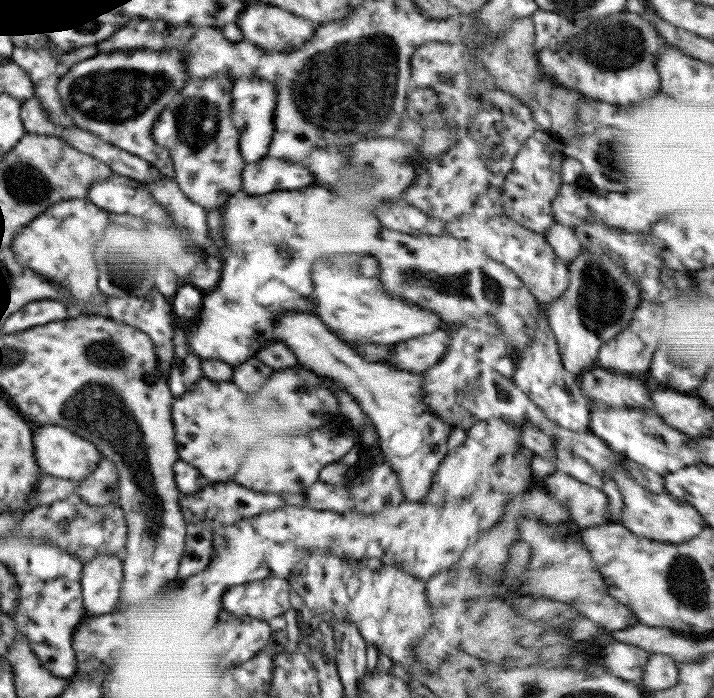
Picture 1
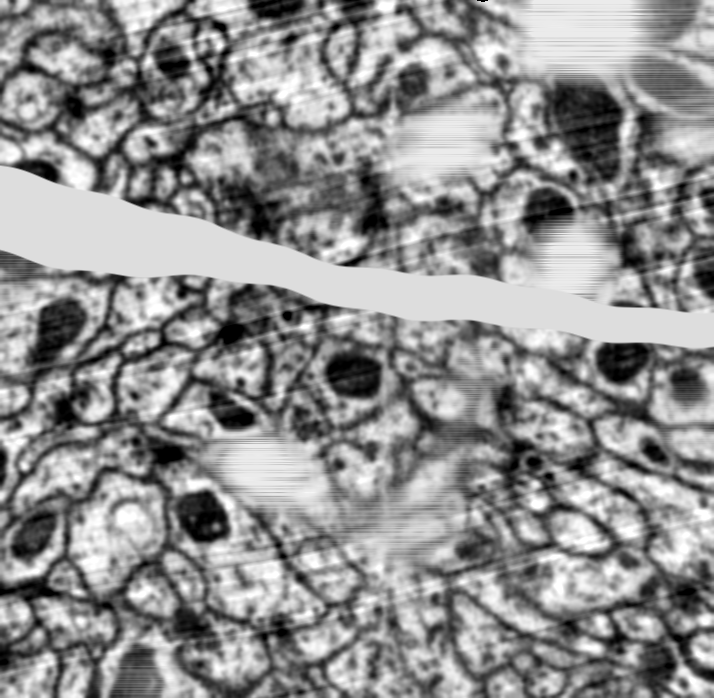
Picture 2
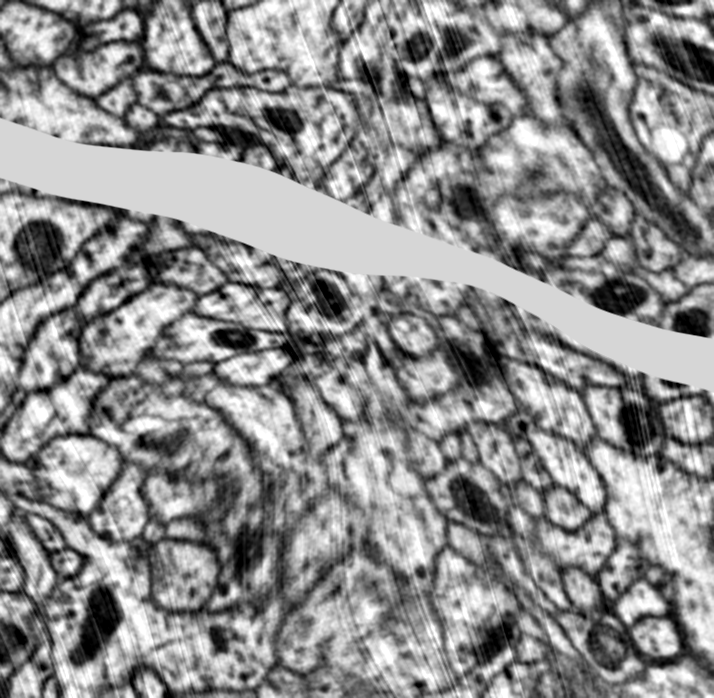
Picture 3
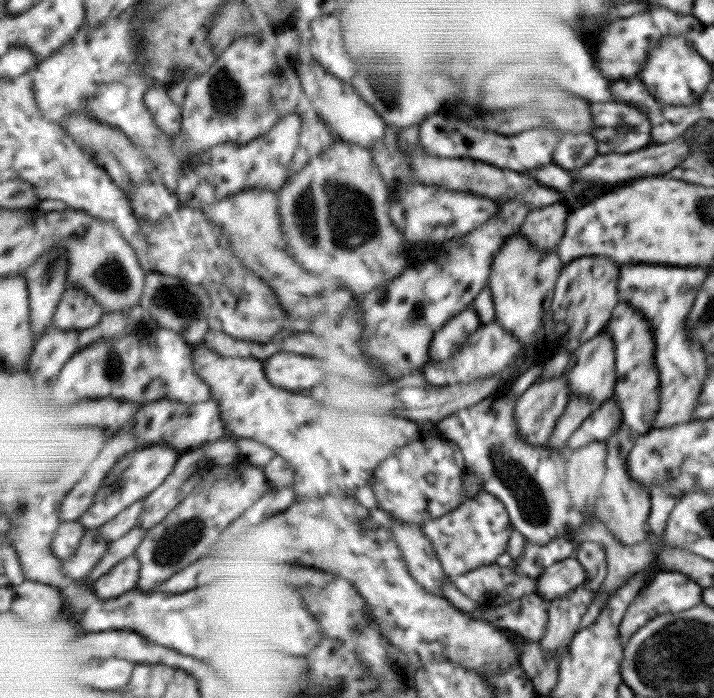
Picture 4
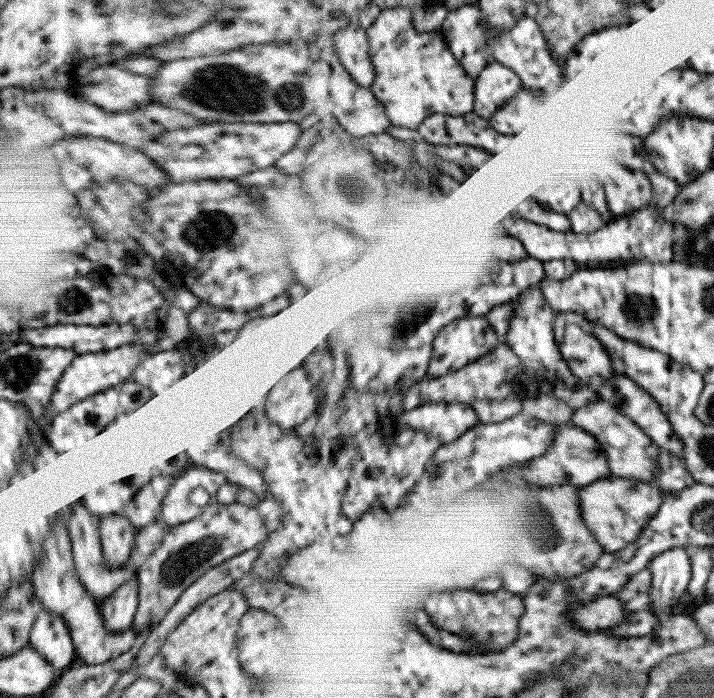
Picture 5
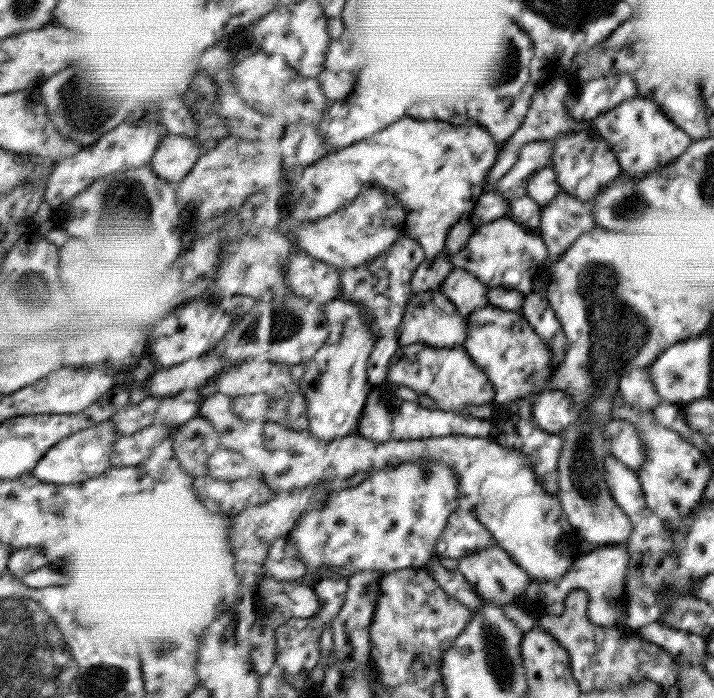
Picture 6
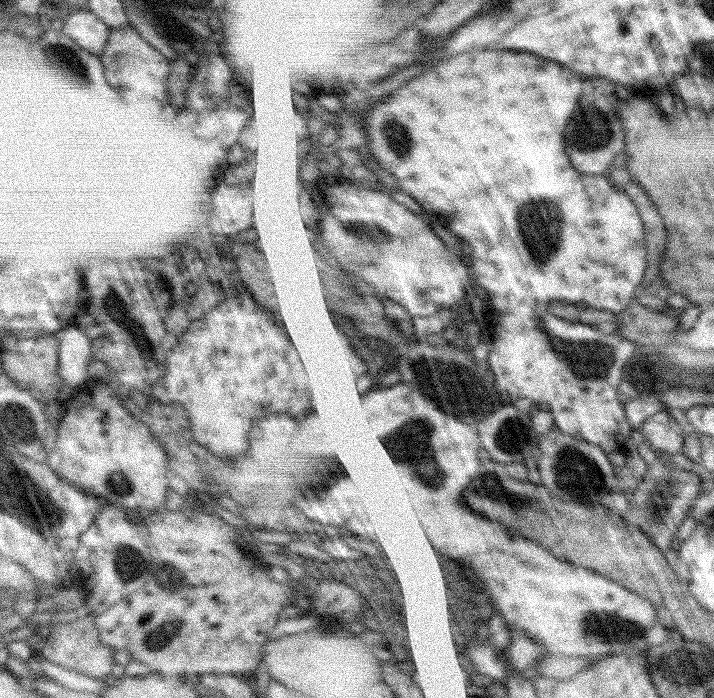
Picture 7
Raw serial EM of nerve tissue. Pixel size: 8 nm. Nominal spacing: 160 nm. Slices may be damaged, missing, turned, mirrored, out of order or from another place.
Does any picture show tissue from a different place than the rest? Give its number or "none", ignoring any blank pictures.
7

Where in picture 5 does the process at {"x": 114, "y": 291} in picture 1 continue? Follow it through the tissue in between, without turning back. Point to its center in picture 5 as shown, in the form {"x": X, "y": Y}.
{"x": 623, "y": 190}

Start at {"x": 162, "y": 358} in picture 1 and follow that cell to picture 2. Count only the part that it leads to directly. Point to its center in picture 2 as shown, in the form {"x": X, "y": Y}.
{"x": 115, "y": 169}

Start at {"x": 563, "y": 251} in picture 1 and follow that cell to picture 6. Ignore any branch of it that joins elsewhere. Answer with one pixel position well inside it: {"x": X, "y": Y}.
{"x": 174, "y": 156}

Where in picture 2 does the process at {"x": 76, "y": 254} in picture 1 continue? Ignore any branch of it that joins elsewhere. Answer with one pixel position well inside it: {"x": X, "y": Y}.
{"x": 29, "y": 100}

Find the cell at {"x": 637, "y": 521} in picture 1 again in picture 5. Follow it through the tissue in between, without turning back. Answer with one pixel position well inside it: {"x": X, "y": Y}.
{"x": 113, "y": 542}

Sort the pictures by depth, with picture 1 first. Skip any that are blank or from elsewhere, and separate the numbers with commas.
1, 6, 2, 3, 5, 4

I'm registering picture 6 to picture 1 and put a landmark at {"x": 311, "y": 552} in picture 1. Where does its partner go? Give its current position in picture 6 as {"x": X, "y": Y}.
{"x": 421, "y": 490}

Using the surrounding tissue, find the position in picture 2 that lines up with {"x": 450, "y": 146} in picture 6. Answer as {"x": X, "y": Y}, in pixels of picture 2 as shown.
{"x": 218, "y": 138}

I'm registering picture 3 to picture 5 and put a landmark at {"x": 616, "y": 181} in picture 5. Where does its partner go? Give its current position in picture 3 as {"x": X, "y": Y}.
{"x": 104, "y": 63}

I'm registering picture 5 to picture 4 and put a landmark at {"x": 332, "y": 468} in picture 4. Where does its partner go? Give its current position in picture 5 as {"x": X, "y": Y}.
{"x": 319, "y": 500}

